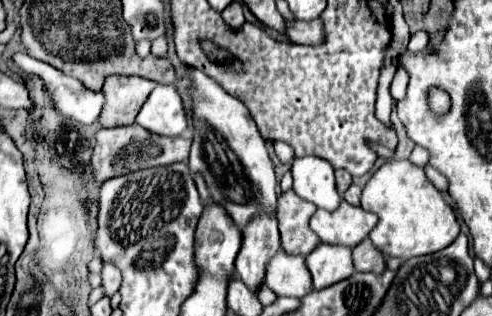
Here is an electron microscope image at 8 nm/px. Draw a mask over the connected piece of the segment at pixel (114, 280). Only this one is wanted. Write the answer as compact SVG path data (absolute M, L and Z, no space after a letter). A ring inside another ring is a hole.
M104 264L102 268L102 286L106 288L106 296L112 296L118 288L120 288L120 282L122 282L122 272L118 270L118 266L114 264Z

